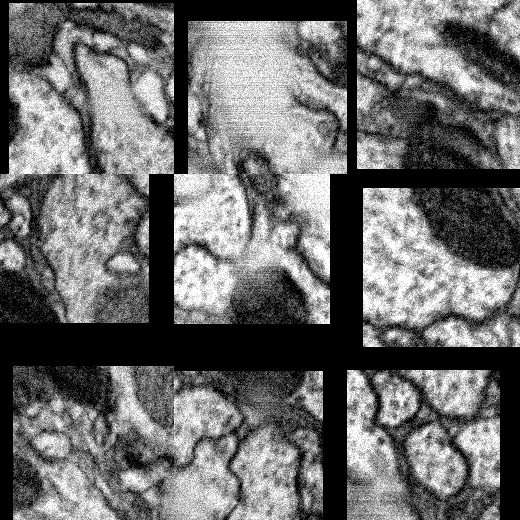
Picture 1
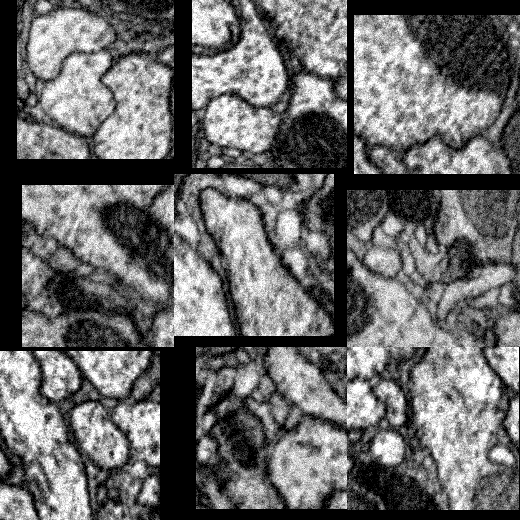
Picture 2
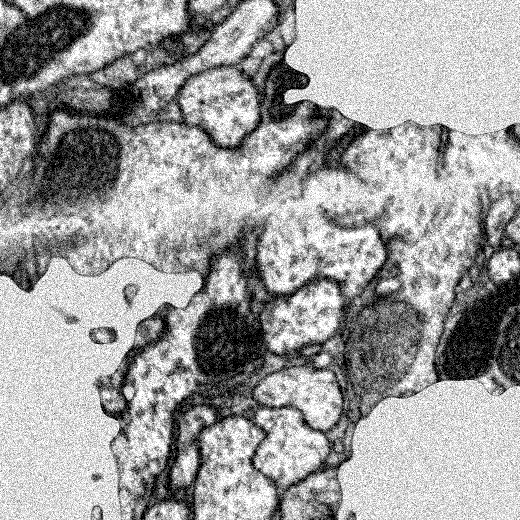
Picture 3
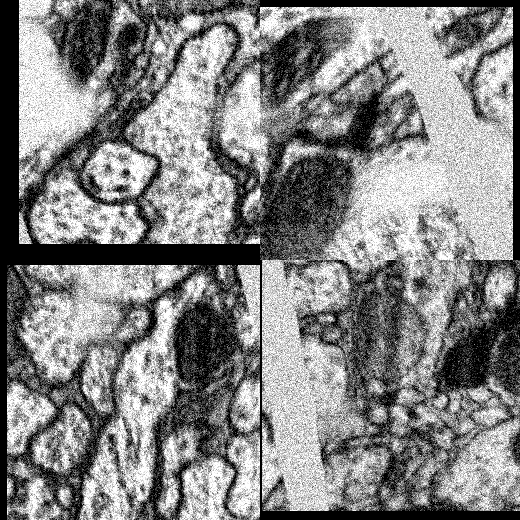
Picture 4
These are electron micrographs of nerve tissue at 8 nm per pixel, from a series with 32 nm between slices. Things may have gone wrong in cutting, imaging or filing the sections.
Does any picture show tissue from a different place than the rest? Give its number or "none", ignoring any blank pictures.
none

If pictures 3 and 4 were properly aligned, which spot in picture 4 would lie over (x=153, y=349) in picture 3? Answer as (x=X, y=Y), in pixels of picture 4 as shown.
(x=138, y=343)

